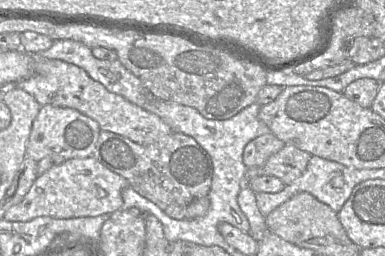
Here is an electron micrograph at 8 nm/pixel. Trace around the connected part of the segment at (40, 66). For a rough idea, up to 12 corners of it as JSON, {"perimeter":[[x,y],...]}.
{"perimeter":[[32,56],[16,85],[41,106],[73,108],[101,130],[150,144],[159,116],[108,91],[84,69]]}

